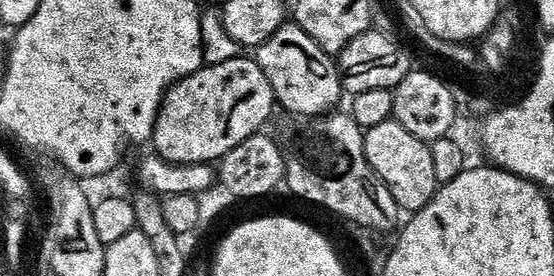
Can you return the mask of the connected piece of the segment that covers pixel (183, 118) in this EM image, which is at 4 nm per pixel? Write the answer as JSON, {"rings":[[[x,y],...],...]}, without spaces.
{"rings":[[[239,54],[233,60],[219,64],[206,64],[193,72],[191,76],[177,80],[166,91],[162,98],[162,105],[154,123],[154,139],[152,148],[163,161],[170,166],[183,166],[186,164],[209,164],[221,160],[236,146],[240,146],[250,136],[257,136],[270,120],[270,115],[276,112],[274,91],[264,78],[264,70],[260,70],[257,59],[245,60],[245,55]]]}

